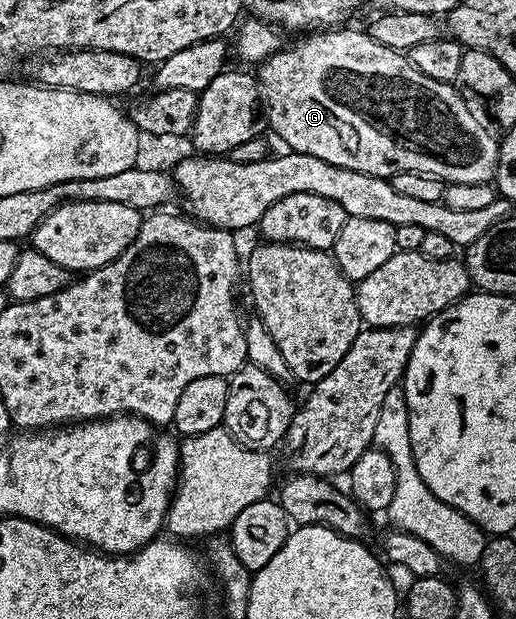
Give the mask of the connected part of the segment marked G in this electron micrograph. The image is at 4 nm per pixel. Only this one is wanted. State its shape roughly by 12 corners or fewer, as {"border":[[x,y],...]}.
{"border":[[368,32],[259,63],[289,151],[491,183],[493,131]]}

